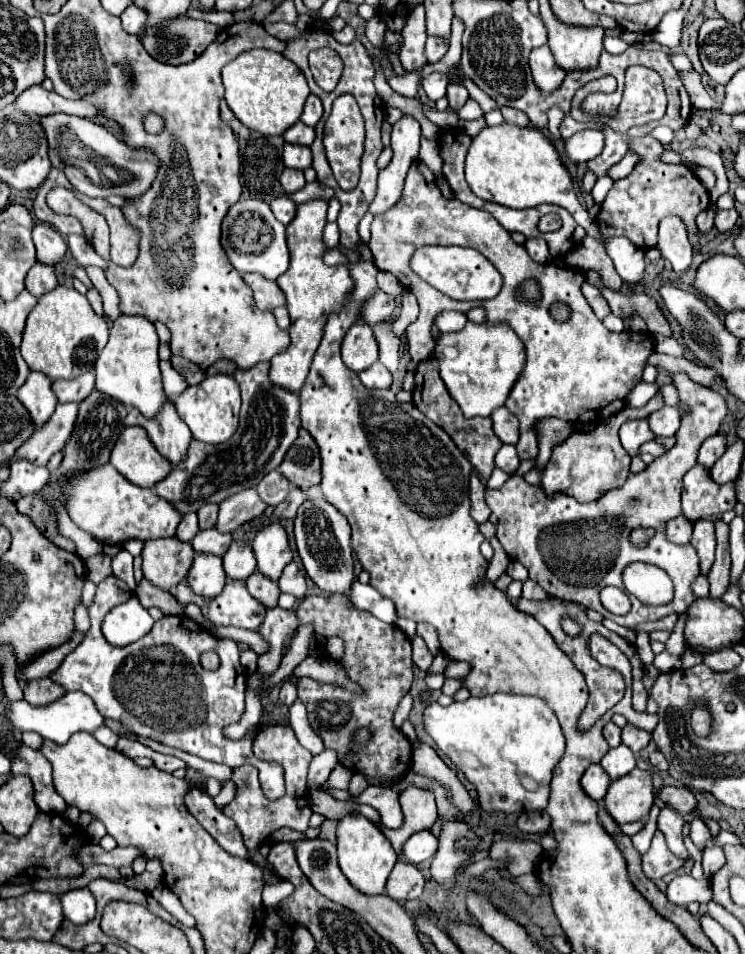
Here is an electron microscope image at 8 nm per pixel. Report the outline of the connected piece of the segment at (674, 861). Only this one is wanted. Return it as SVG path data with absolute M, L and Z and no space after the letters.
M656 830L654 838L652 838L652 846L650 850L642 856L642 870L650 880L658 880L664 874L680 868L684 864L684 860L676 858L674 854L670 854L664 834L660 830Z

